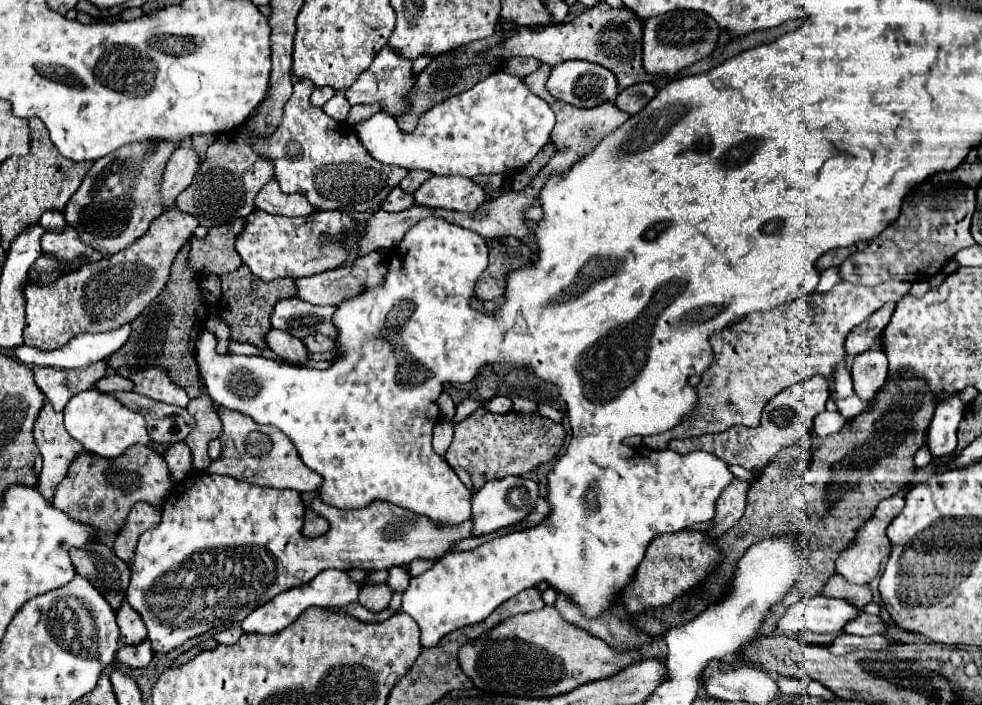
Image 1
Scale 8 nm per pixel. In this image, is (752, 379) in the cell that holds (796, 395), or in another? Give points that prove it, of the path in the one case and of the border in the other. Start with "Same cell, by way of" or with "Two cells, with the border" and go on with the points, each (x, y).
Two cells, with the border (759, 424), (763, 408), (769, 403), (771, 398), (777, 396), (779, 392), (813, 376), (822, 376), (827, 380), (830, 397)

